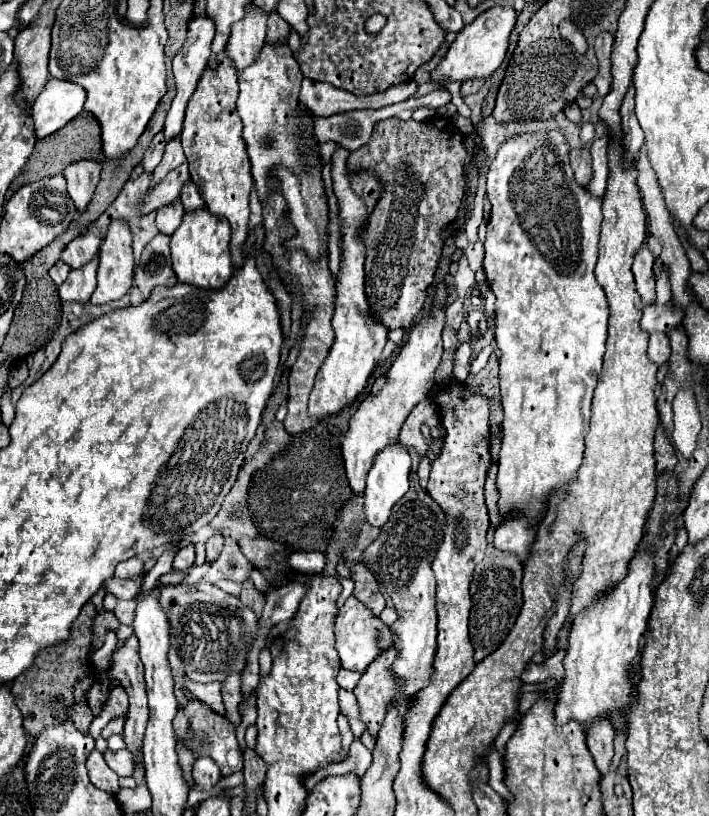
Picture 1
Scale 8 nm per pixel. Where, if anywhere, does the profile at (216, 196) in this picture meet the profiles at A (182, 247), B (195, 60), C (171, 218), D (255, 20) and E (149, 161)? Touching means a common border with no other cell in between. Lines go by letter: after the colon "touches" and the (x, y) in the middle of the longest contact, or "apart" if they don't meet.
A: touches (230, 236)
B: touches (189, 99)
C: apart
D: touches (231, 61)
E: apart

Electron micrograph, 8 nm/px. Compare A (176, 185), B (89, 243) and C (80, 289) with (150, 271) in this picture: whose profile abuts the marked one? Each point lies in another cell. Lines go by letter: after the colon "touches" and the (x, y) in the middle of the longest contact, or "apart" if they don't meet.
A: apart
B: apart
C: apart

